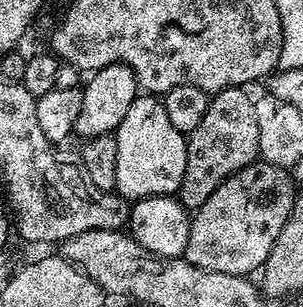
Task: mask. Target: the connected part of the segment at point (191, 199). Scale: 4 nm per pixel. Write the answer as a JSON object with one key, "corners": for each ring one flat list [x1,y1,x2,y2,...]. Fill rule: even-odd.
{"corners":[[245,87,225,88,210,96,208,110,200,126,186,136,186,161,184,178,180,182,176,199,188,210,196,210,212,198,212,190,244,166,259,159,260,130,256,127,255,97,249,96]]}

